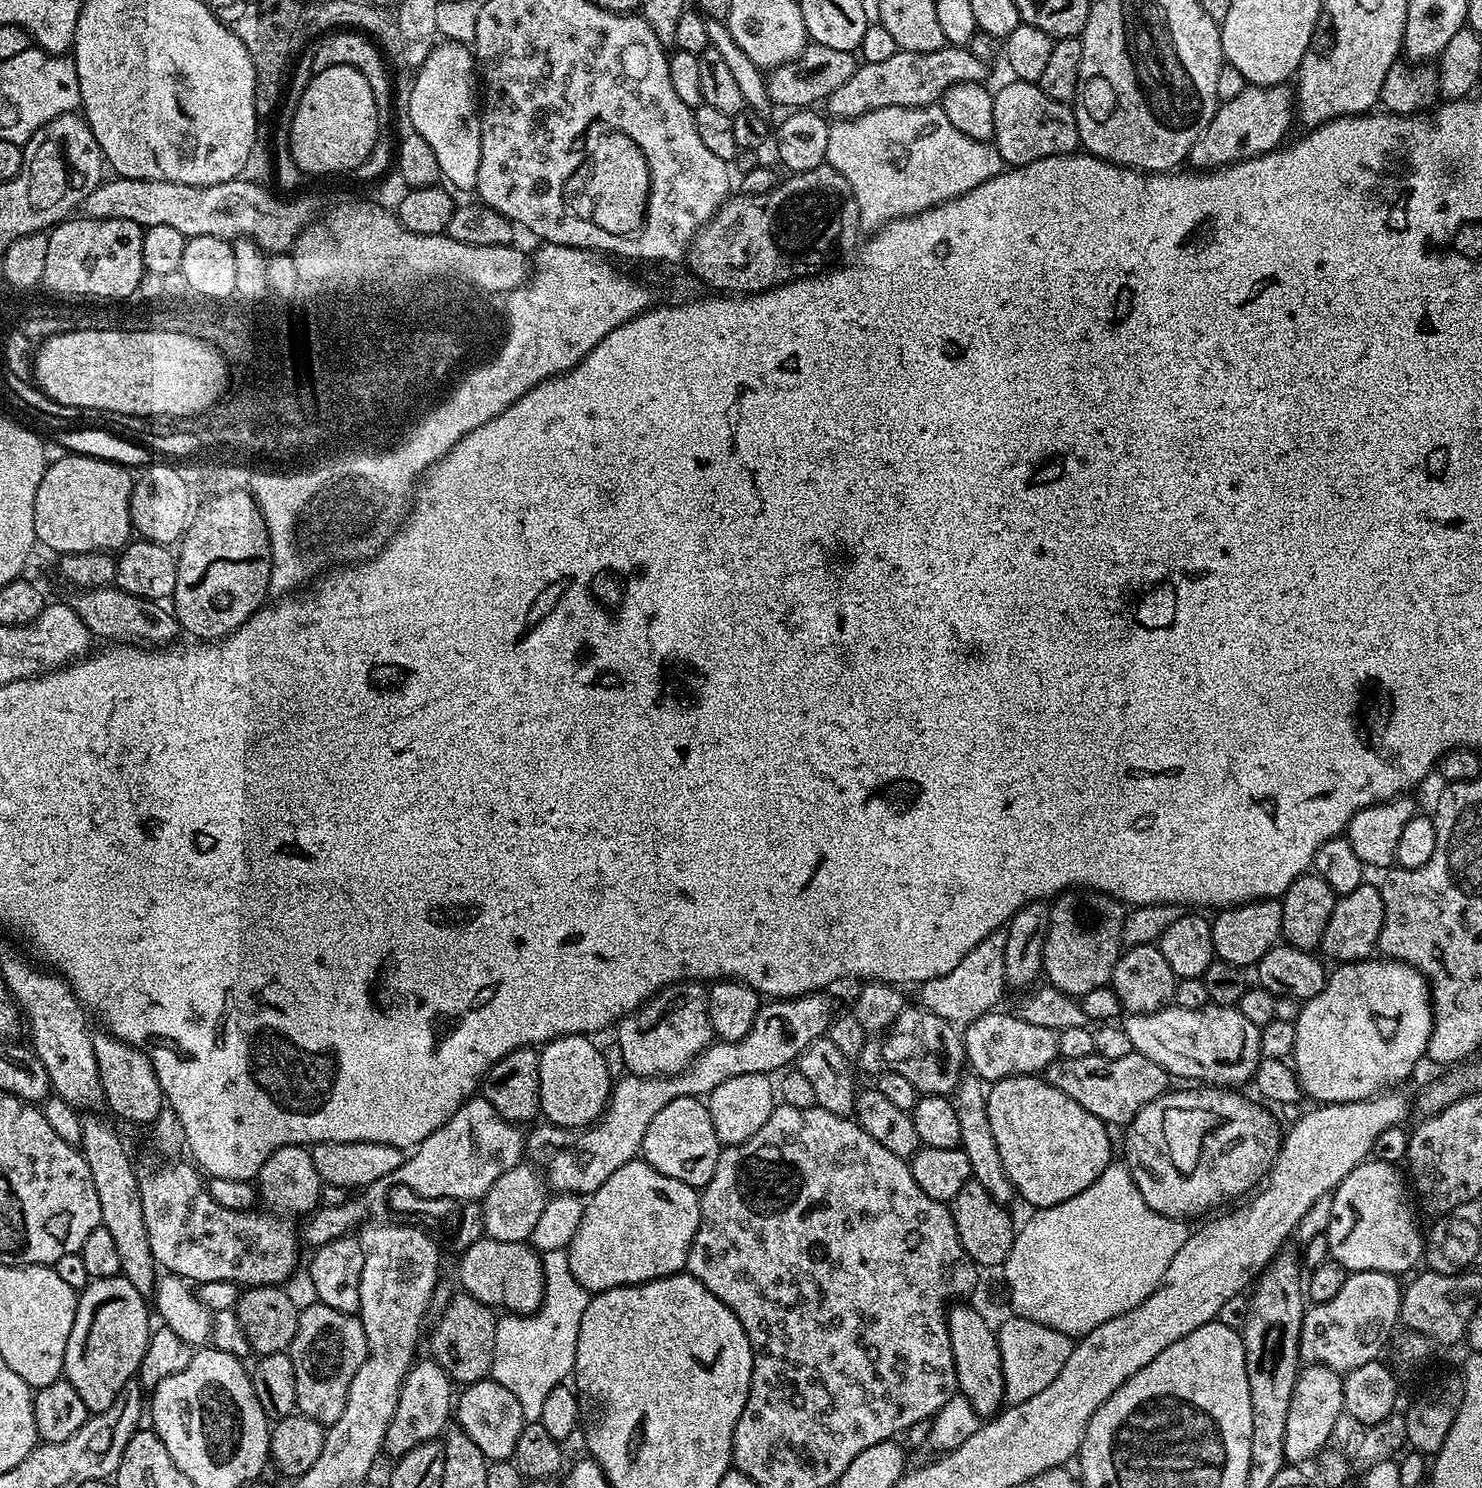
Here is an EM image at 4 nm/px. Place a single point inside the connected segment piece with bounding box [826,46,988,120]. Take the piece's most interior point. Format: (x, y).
(913, 79)

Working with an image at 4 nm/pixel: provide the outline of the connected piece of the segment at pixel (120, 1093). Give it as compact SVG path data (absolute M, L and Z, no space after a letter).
M100 1030L92 1037L94 1058L98 1058L98 1074L104 1091L104 1104L128 1124L151 1125L165 1106L164 1091L158 1082L156 1066L144 1052L122 1042L115 1034Z

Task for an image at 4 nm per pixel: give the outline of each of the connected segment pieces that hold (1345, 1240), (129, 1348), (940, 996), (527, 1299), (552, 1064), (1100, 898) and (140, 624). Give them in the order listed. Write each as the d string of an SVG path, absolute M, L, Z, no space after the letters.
M1369 1158L1346 1174L1331 1198L1326 1235L1331 1259L1343 1268L1349 1272L1378 1270L1401 1274L1411 1273L1411 1268L1421 1263L1426 1240L1416 1221L1418 1208L1413 1193L1406 1183L1405 1173L1397 1165Z
M122 1274L89 1279L83 1292L77 1295L62 1376L78 1390L89 1413L105 1412L126 1382L139 1373L148 1338L154 1331L153 1325L148 1325L148 1312L150 1316L149 1301Z
M1006 931L992 932L982 936L978 946L958 962L958 966L949 968L942 978L927 980L919 985L919 1007L928 1009L953 1026L963 1026L974 1022L974 1018L982 1018L982 1014L993 1011L1006 990Z
M487 1238L474 1242L459 1257L460 1285L478 1302L508 1314L536 1311L544 1302L544 1261L527 1243L498 1242Z
M587 1035L560 1036L539 1049L540 1110L543 1119L557 1128L587 1128L608 1107L614 1076L608 1073L607 1058L588 1040Z
M1077 887L1061 892L1051 901L1050 907L1042 965L1043 975L1048 975L1047 983L1067 996L1077 998L1090 994L1090 990L1105 987L1111 981L1124 944L1122 922L1125 905L1104 892Z
M115 586L89 588L75 594L76 600L71 601L71 606L93 637L105 636L108 639L105 641L108 642L123 642L137 646L168 646L179 637L176 635L181 635L180 623L163 603L138 598Z

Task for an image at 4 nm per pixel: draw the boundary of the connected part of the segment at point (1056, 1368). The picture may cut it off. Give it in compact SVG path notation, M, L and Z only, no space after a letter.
M1011 1315L997 1327L999 1356L1002 1358L1004 1395L1009 1405L1021 1404L1044 1390L1058 1376L1075 1348L1073 1337L1045 1324Z

